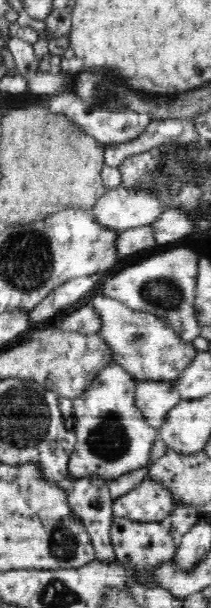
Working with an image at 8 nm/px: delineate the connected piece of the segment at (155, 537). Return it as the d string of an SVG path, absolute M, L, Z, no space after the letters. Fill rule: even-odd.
M114 516L110 541L115 554L117 554L118 562L133 565L139 571L148 571L154 566L171 561L178 549L178 540L173 538L168 522L147 524Z

